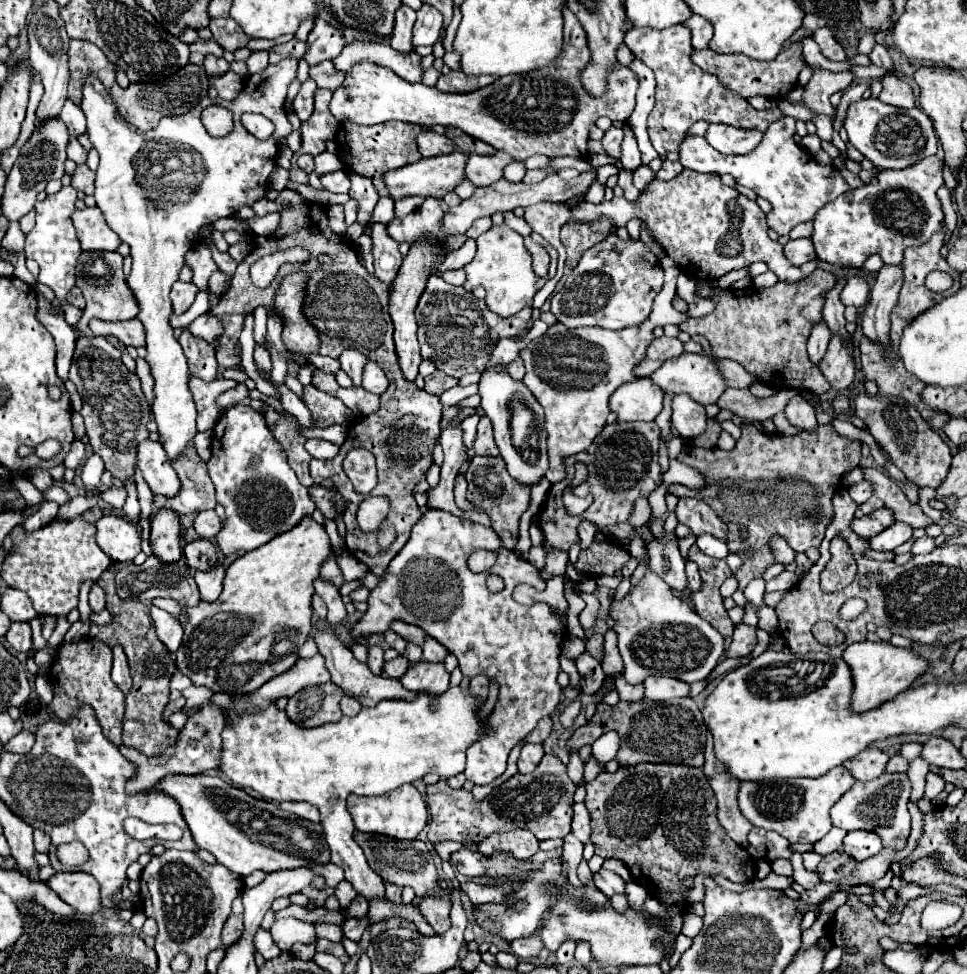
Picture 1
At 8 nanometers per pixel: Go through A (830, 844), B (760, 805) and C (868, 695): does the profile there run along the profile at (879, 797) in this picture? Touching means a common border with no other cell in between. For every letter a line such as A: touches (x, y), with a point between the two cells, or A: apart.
A: touches (840, 827)
B: touches (837, 801)
C: apart

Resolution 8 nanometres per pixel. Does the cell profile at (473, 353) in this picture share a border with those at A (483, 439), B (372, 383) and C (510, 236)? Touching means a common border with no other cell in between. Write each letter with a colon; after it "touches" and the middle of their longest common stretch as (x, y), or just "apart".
A: apart
B: apart
C: touches (501, 315)

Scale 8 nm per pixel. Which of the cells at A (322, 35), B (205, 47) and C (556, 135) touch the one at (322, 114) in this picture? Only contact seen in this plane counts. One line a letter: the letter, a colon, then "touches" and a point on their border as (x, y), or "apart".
A: apart
B: apart
C: touches (330, 111)

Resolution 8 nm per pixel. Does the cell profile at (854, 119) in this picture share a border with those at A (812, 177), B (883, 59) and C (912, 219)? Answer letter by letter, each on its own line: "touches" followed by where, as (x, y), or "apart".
A: apart
B: apart
C: touches (910, 165)

